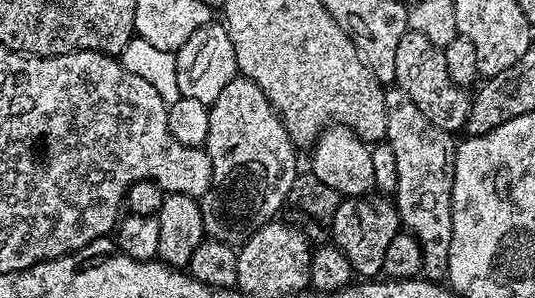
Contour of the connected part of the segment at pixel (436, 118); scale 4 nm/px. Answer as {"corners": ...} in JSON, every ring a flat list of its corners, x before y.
{"corners":[[410,30,401,38,395,55,395,84,413,98,413,106,417,106,429,122,448,130,462,125,465,113,463,96,459,93,462,91,451,79,444,49,433,46,429,38,421,38,421,34]]}

